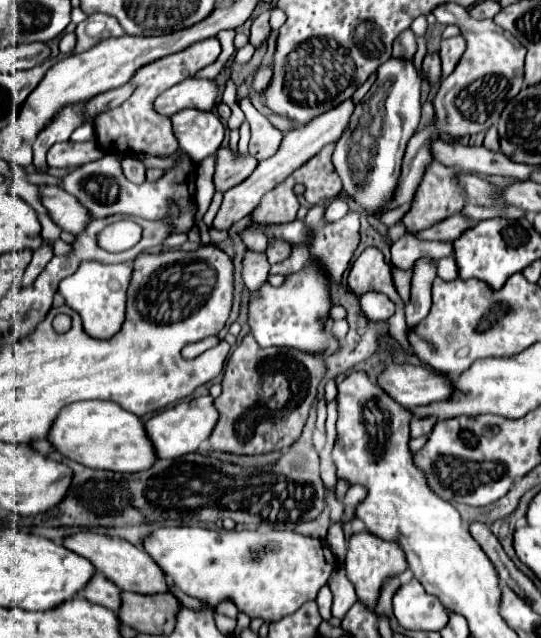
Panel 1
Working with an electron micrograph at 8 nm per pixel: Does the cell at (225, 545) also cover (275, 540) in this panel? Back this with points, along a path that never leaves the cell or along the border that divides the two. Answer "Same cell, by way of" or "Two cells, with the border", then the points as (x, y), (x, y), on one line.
Same cell, by way of (250, 540)

